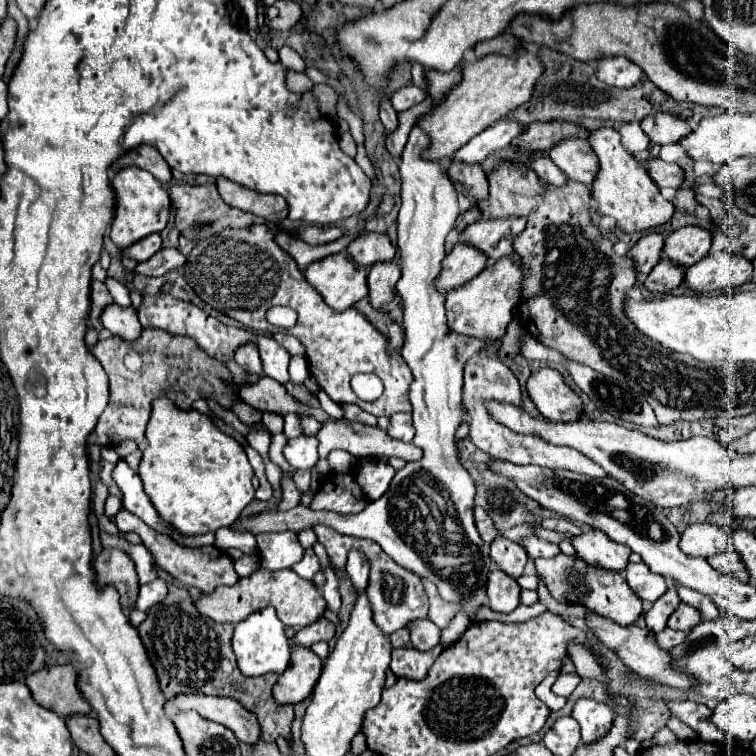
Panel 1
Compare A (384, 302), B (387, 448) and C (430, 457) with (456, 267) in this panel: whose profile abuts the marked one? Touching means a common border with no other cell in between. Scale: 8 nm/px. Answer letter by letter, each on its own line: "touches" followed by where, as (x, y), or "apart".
A: apart
B: apart
C: touches (437, 276)

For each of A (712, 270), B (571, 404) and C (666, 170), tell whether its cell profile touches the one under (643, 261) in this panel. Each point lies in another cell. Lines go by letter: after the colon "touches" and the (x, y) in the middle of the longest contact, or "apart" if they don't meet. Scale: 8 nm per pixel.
A: apart
B: apart
C: apart

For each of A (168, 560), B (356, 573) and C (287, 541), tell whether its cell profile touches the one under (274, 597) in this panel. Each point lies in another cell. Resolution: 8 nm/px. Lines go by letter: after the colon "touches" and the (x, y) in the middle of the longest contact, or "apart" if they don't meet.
A: touches (221, 585)
B: apart
C: touches (274, 570)

